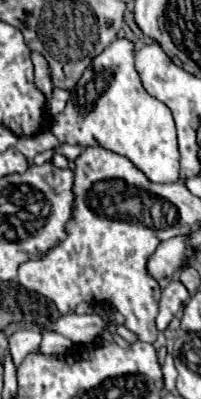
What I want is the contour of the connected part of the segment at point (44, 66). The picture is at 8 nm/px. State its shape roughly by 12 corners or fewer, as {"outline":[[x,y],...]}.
{"outline":[[32,52],[36,86],[46,100],[52,94],[50,66],[40,52]]}

